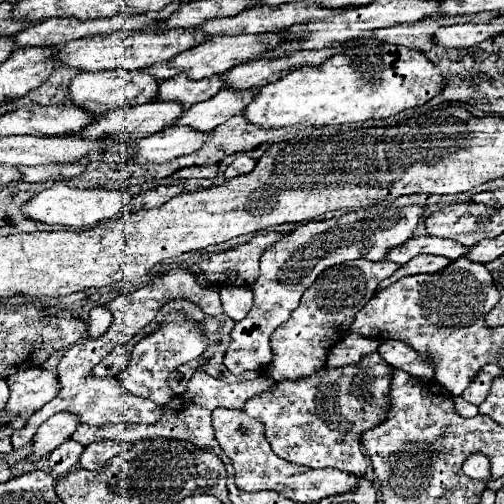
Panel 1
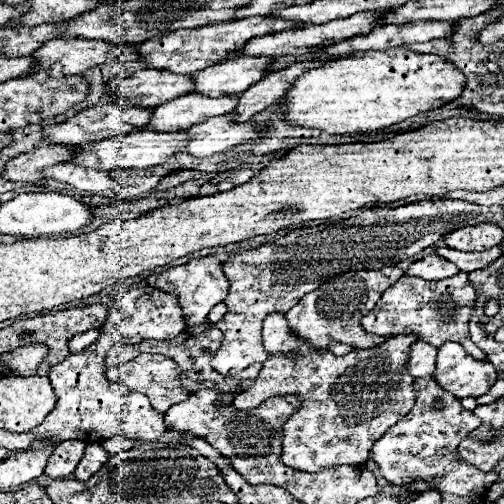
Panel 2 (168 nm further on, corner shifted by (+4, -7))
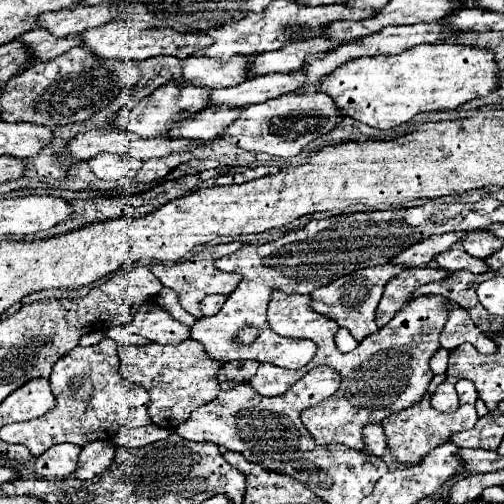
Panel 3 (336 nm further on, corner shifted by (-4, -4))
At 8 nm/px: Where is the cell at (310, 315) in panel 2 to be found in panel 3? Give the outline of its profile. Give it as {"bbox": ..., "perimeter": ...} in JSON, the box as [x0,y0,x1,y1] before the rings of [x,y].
{"bbox":[312,263,404,343],"perimeter":[[[386,263],[380,267],[370,267],[370,269],[360,269],[354,271],[350,275],[344,275],[336,281],[332,281],[326,287],[320,287],[312,293],[312,309],[316,309],[322,315],[328,315],[330,319],[334,319],[340,327],[346,327],[352,337],[360,343],[364,337],[372,335],[378,331],[378,325],[374,321],[374,313],[378,307],[378,301],[382,297],[382,291],[386,287],[386,283],[396,277],[396,273],[400,273],[404,267],[402,265],[394,265],[394,263]]]}

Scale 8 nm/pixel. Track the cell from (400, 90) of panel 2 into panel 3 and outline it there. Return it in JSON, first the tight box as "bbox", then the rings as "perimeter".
{"bbox":[320,43,500,129],"perimeter":[[[434,43],[434,45],[416,45],[398,55],[374,55],[374,57],[358,57],[344,63],[336,73],[330,73],[322,83],[320,91],[332,95],[340,109],[346,109],[348,117],[354,121],[362,121],[376,129],[394,129],[414,115],[424,111],[450,111],[458,109],[466,101],[486,97],[490,91],[498,87],[500,69],[496,65],[494,53],[490,49],[466,47],[466,45],[450,45],[450,43]]]}

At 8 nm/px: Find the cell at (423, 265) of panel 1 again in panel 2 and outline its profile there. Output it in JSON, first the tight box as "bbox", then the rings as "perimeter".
{"bbox":[406,254,460,280],"perimeter":[[[430,254],[430,256],[424,256],[416,262],[412,262],[410,268],[406,270],[406,276],[418,276],[424,280],[442,280],[442,278],[454,276],[458,272],[460,270],[452,262],[448,262],[436,254]]]}

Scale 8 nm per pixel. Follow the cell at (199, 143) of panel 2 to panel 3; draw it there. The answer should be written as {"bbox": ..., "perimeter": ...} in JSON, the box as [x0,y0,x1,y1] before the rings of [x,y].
{"bbox":[226,93,344,157],"perimeter":[[[292,93],[278,99],[268,99],[260,105],[248,105],[242,109],[240,117],[228,127],[226,141],[246,149],[268,153],[276,157],[292,157],[306,149],[306,145],[320,135],[338,127],[344,119],[344,111],[326,93]]]}

